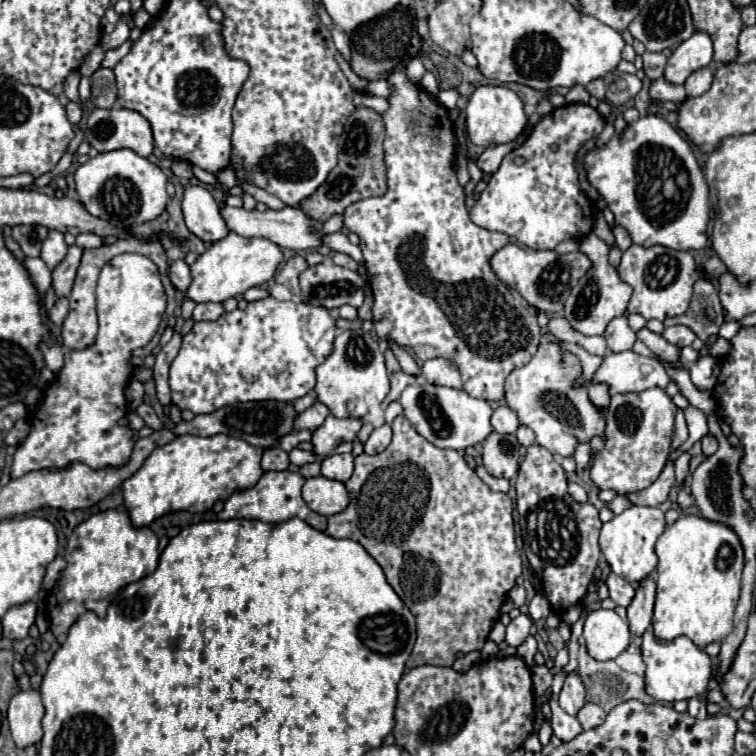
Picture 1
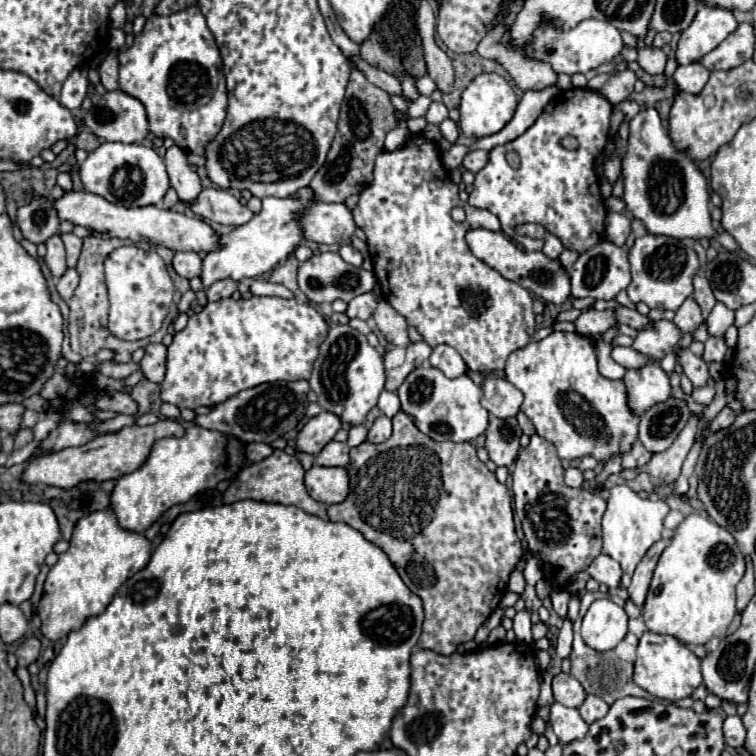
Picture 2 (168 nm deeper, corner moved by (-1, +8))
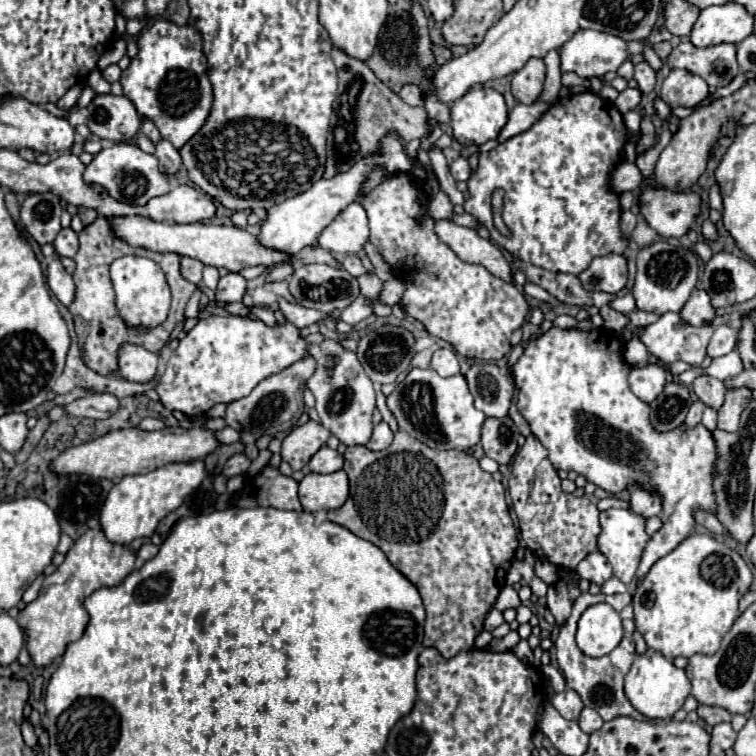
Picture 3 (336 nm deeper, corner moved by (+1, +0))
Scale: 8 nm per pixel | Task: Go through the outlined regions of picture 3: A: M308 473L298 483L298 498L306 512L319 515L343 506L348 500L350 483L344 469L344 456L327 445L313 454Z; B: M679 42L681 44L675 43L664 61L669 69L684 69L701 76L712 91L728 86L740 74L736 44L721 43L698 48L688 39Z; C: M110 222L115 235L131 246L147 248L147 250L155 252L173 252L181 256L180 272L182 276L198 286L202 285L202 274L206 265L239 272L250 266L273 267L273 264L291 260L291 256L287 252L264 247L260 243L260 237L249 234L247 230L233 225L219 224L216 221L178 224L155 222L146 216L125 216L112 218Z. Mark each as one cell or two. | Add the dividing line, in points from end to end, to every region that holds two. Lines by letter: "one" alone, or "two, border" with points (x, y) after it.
A: two, border (343, 469), (337, 469), (330, 473), (308, 471)
B: one
C: two, border (181, 257), (188, 255), (206, 264)

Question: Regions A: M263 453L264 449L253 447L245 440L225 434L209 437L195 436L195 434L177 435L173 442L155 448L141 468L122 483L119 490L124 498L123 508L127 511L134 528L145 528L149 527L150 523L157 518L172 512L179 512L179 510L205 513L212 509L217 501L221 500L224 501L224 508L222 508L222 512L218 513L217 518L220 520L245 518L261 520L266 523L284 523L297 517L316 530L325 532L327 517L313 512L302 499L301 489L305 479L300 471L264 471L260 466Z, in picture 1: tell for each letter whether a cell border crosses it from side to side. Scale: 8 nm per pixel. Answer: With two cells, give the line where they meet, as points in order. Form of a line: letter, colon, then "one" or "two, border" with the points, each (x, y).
A: two, border (264, 471), (253, 485), (243, 489), (236, 489), (224, 501)

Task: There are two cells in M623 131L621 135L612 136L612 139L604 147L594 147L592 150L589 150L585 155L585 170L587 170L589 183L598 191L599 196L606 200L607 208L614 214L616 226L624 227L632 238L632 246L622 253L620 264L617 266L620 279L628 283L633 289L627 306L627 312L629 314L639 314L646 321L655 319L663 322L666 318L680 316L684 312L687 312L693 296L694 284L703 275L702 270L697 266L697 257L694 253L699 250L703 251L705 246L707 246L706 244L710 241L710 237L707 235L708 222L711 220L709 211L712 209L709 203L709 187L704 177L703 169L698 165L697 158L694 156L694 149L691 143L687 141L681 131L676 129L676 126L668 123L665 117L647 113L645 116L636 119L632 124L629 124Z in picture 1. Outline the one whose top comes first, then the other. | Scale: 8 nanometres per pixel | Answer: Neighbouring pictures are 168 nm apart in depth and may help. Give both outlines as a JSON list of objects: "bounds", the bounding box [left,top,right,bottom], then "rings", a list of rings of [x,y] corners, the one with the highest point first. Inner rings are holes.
[{"bounds":[585,113,712,251],"rings":[[[652,113],[639,117],[623,131],[621,135],[612,136],[604,147],[594,147],[585,155],[588,181],[606,200],[616,226],[624,227],[630,233],[632,243],[644,248],[659,245],[678,251],[703,251],[710,241],[707,229],[712,206],[709,187],[691,143],[665,117]]]},{"bounds":[617,243,703,322],"rings":[[[634,243],[622,253],[617,271],[620,279],[633,289],[627,312],[639,314],[646,321],[655,319],[660,322],[687,312],[693,296],[694,284],[703,275],[702,270],[697,266],[694,252],[671,250],[659,245],[644,248]]]}]

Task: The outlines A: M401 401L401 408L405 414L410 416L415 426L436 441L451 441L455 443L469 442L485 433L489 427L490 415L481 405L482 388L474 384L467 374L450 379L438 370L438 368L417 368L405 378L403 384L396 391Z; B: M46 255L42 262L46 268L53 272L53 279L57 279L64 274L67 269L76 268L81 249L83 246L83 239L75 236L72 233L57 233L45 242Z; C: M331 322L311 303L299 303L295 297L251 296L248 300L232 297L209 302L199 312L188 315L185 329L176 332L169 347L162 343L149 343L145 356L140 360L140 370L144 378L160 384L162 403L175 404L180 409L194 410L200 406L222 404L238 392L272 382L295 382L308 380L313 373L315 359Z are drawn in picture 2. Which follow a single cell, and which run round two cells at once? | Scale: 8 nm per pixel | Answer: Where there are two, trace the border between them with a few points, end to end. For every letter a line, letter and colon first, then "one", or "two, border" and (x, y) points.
A: one
B: two, border (60, 234), (64, 245), (65, 265), (67, 268)
C: two, border (168, 347), (165, 355), (165, 375), (161, 384)

